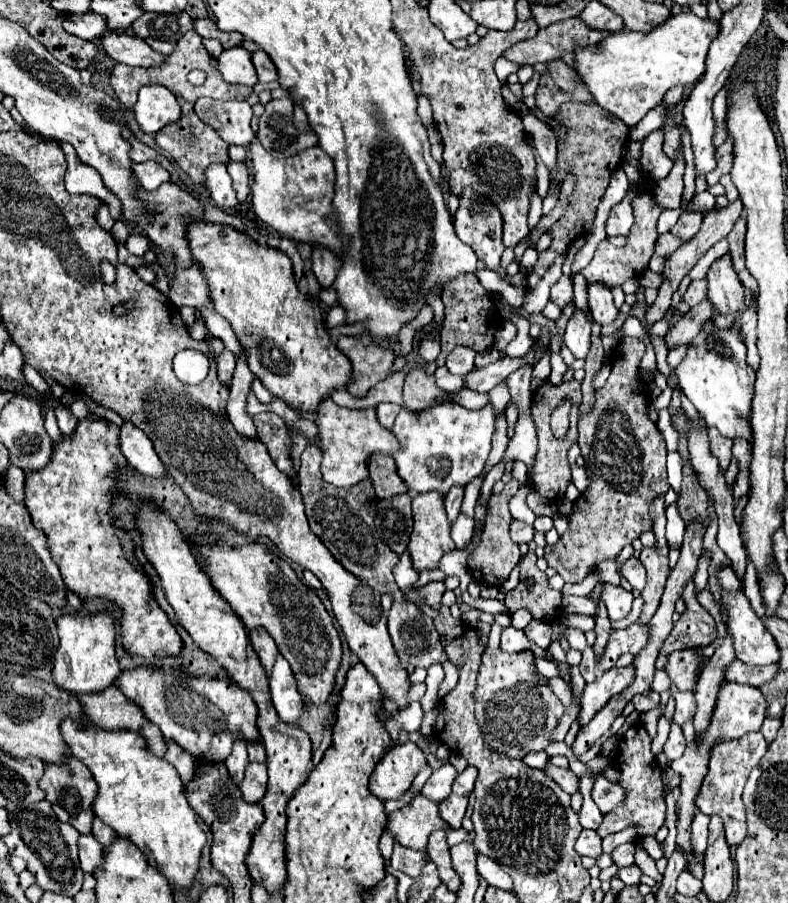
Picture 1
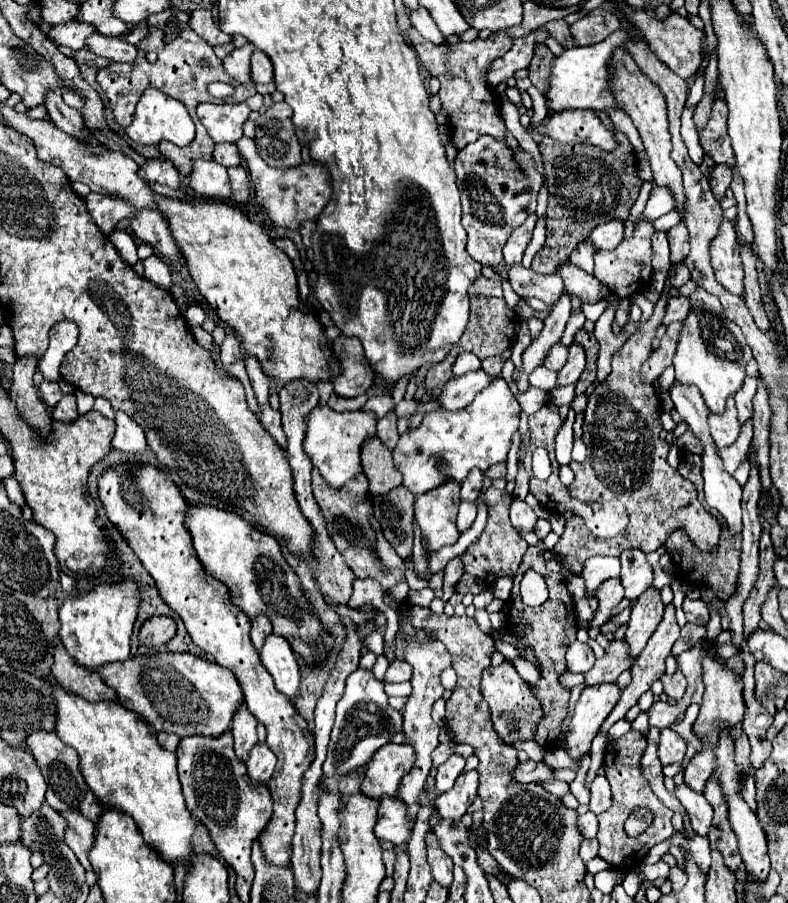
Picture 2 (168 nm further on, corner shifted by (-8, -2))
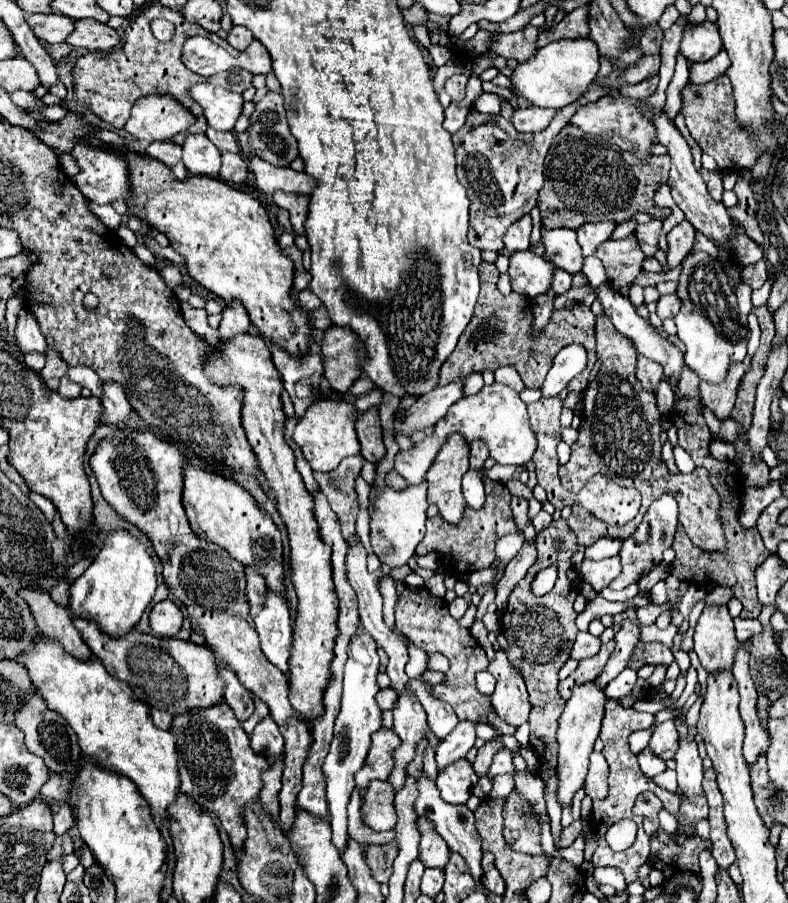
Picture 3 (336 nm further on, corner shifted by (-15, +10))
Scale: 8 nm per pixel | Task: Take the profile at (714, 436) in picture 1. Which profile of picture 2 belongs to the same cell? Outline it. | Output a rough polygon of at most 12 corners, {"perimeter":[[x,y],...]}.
{"perimeter":[[733,397],[723,415],[709,415],[717,447],[737,441],[741,425]]}

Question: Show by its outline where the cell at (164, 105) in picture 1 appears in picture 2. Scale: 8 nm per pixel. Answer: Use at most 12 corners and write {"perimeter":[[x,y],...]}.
{"perimeter":[[147,89],[127,135],[185,147],[195,123],[181,101]]}

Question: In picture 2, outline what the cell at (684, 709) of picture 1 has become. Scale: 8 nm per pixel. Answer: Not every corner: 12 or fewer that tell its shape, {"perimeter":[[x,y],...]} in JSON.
{"perimeter":[[681,671],[673,677],[663,675],[665,693],[675,701],[681,701],[687,683]]}

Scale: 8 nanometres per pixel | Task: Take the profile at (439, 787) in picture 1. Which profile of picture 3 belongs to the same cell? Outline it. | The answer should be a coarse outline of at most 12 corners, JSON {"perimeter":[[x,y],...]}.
{"perimeter":[[458,721],[436,749],[438,769],[466,757],[476,723]]}

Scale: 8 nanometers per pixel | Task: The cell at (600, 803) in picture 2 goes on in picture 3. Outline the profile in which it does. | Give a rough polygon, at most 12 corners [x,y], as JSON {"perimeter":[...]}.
{"perimeter":[[600,751],[590,755],[584,791],[608,795],[608,765]]}

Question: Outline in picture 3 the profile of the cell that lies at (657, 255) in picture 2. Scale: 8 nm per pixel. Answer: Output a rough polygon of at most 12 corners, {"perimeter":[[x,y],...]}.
{"perimeter":[[662,223],[636,225],[634,235],[646,257],[658,249]]}

